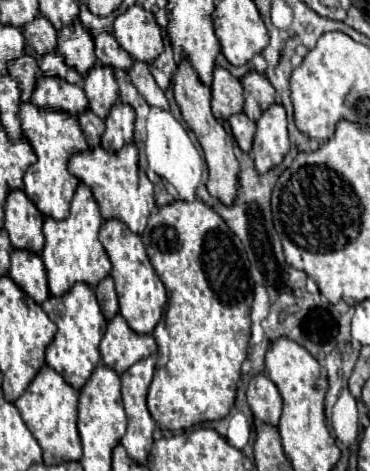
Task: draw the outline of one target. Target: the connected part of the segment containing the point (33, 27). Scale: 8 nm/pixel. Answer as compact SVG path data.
M37 16L27 22L23 26L23 36L37 54L51 52L51 48L57 46L57 30L45 16Z

